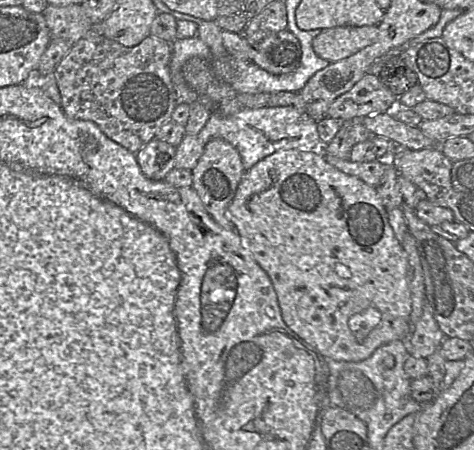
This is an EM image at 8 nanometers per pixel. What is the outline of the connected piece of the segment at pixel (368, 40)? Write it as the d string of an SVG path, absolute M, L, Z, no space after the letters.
M377 25L328 28L321 30L312 46L319 57L334 63L372 44L377 35Z

